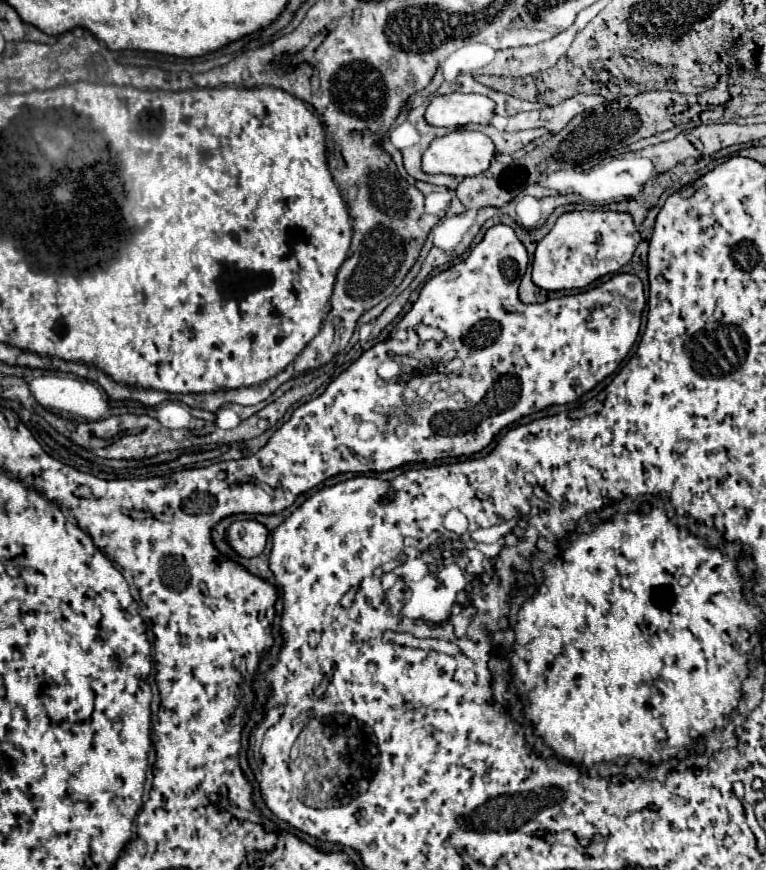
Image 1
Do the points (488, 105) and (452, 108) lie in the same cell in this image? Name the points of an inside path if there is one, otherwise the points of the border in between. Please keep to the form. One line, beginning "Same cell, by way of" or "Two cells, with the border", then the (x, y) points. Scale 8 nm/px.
Same cell, by way of (469, 103)

